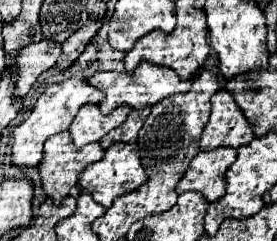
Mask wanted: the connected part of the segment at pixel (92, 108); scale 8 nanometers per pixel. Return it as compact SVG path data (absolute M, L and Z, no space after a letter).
M84 105L68 129L74 145L80 149L86 143L100 141L108 131L120 127L128 117L128 113L130 113L130 107L126 105L114 109L108 115L102 115L96 105Z

